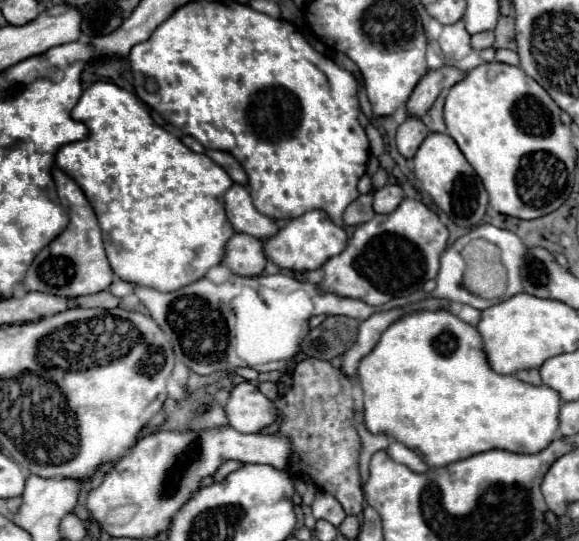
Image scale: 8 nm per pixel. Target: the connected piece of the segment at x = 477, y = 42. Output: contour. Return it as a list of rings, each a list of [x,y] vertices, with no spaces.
[[[493,31],[475,33],[475,35],[471,37],[471,47],[473,47],[475,51],[483,51],[483,49],[491,47],[491,45],[493,45],[493,41],[495,41],[495,35],[493,35]]]

